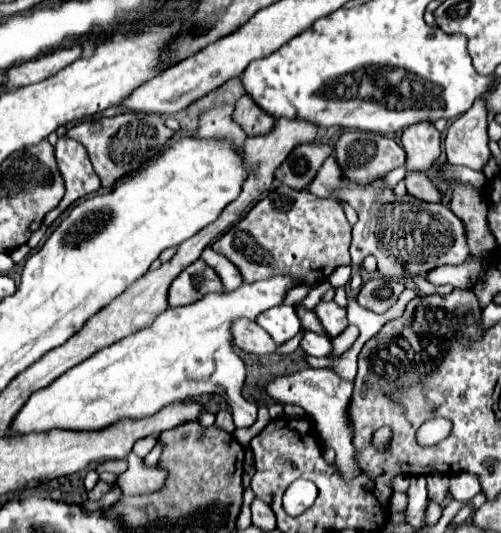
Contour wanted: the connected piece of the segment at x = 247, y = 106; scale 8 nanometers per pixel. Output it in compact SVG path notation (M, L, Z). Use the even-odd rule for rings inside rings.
M249 96L237 100L233 120L245 130L247 136L263 136L275 126L275 120L269 114L265 114L259 106L255 106L255 102Z

